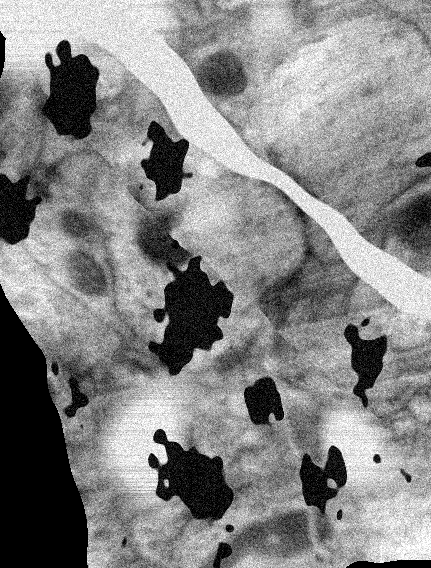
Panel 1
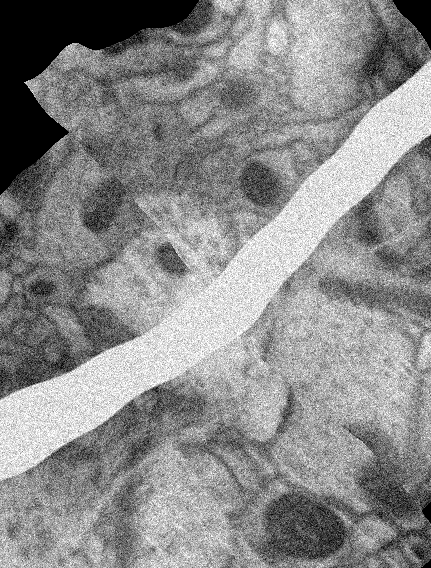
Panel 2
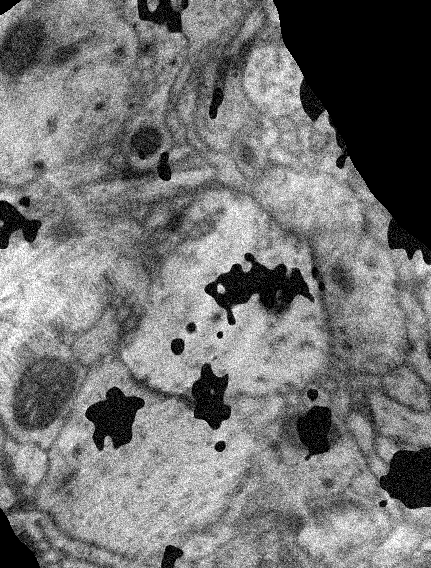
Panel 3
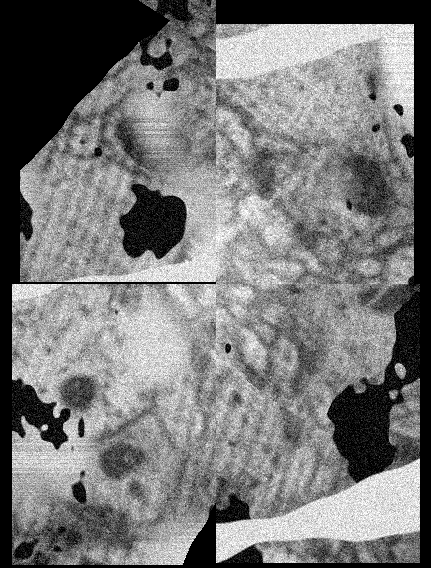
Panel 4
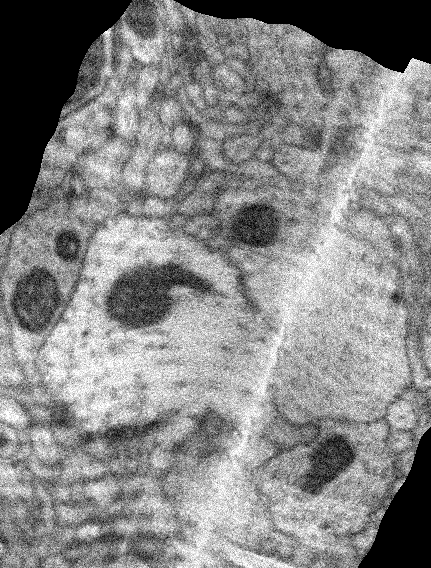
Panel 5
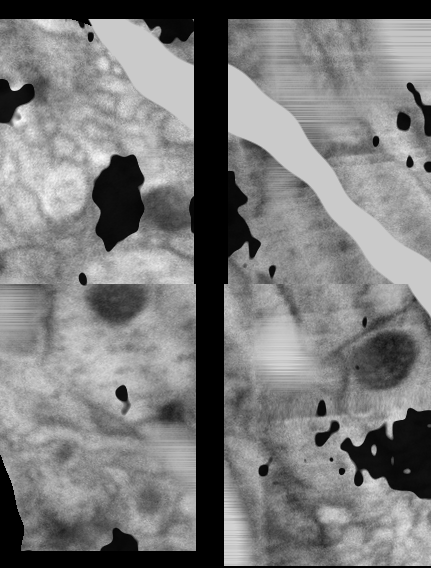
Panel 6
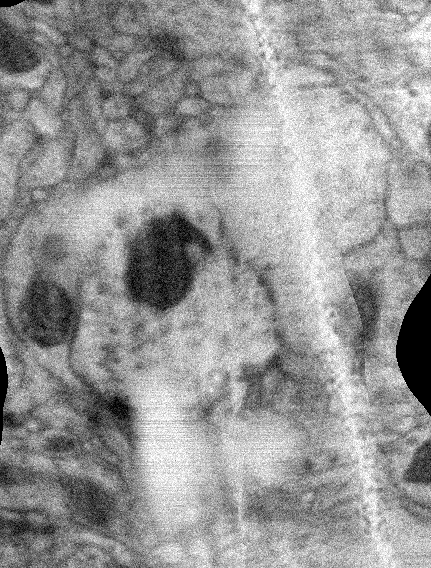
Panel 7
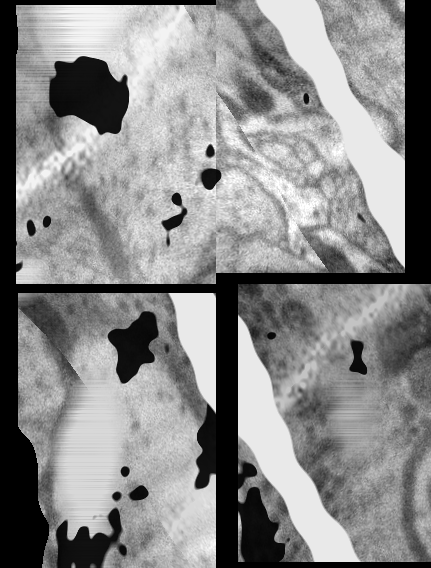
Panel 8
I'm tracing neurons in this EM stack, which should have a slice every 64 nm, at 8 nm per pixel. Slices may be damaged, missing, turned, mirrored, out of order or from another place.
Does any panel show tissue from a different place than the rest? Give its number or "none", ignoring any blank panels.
8

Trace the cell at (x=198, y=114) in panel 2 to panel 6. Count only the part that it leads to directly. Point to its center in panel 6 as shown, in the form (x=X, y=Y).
(x=18, y=208)

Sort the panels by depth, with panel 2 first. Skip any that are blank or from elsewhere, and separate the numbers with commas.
2, 3, 4, 6, 1, 5, 7

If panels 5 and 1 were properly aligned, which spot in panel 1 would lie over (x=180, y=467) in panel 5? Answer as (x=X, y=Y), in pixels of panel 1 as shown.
(x=292, y=362)

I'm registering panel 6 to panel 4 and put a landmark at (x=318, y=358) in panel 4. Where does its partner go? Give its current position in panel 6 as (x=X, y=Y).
(x=273, y=546)

